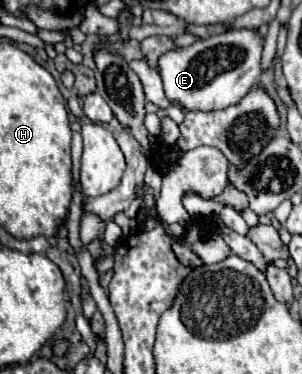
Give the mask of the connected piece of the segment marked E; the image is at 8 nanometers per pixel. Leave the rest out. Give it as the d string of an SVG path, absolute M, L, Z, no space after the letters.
M251 29L241 31L227 31L221 35L213 35L209 39L195 41L189 47L177 47L159 57L159 75L163 79L163 91L169 103L177 103L185 111L219 111L225 109L225 105L237 105L257 83L261 75L261 51L263 41L261 37Z

